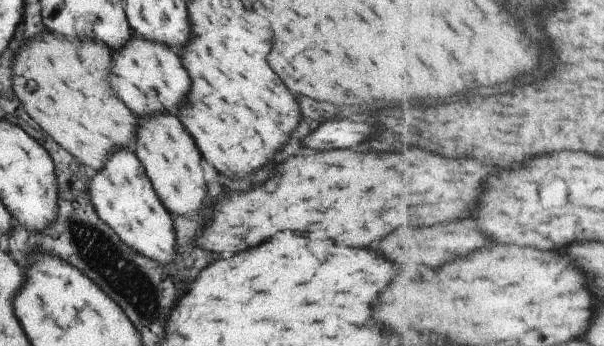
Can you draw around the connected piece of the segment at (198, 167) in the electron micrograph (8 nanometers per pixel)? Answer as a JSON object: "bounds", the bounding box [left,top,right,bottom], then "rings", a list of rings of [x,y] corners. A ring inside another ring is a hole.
{"bounds":[134,114,208,216],"rings":[[[156,114],[148,118],[138,118],[134,152],[145,168],[154,190],[162,196],[164,206],[174,216],[202,214],[208,202],[208,188],[202,172],[202,156],[194,144],[194,139],[174,114]]]}

